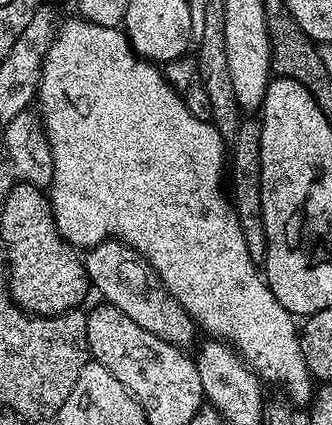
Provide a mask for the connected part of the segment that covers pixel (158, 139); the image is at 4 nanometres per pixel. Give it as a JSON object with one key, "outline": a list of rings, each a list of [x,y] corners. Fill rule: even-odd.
{"outline":[[[73,16],[70,22],[62,21],[59,29],[56,31],[55,37],[51,45],[49,45],[49,51],[45,53],[45,63],[41,66],[41,84],[37,87],[36,101],[41,102],[41,110],[39,109],[39,121],[43,127],[43,132],[49,137],[49,143],[51,144],[51,156],[53,157],[53,163],[55,164],[55,172],[53,173],[53,184],[49,187],[47,193],[49,195],[49,203],[53,205],[53,215],[55,216],[55,224],[59,228],[59,232],[65,237],[66,242],[74,248],[88,248],[91,246],[97,246],[100,242],[108,242],[110,240],[116,240],[118,242],[126,242],[130,248],[136,254],[142,254],[144,258],[149,261],[151,268],[155,268],[155,272],[163,280],[163,284],[171,292],[171,296],[175,296],[175,300],[179,300],[179,304],[183,304],[183,308],[187,313],[192,316],[193,321],[197,323],[198,327],[202,331],[205,330],[206,335],[212,336],[214,339],[227,342],[234,350],[240,354],[241,359],[249,364],[249,369],[261,379],[262,383],[269,384],[274,382],[277,386],[282,386],[285,389],[285,394],[294,402],[295,405],[301,406],[301,408],[308,407],[309,403],[313,401],[313,392],[315,389],[315,379],[312,374],[309,373],[307,364],[305,363],[305,357],[303,356],[303,348],[301,347],[301,336],[299,333],[299,326],[296,322],[294,315],[287,312],[287,308],[283,308],[283,304],[279,304],[279,300],[275,300],[275,296],[271,292],[271,288],[265,283],[262,271],[259,269],[258,263],[251,260],[251,252],[247,252],[247,240],[243,240],[243,228],[241,227],[241,221],[237,219],[237,211],[233,208],[230,195],[221,187],[221,181],[226,181],[227,178],[227,142],[226,139],[221,137],[220,132],[213,127],[212,121],[204,118],[197,118],[187,108],[184,97],[178,91],[174,90],[169,85],[169,81],[165,79],[164,73],[154,63],[134,54],[132,46],[129,44],[128,38],[125,37],[124,29],[115,26],[100,26],[94,22],[86,22],[84,18],[80,16]]]}

